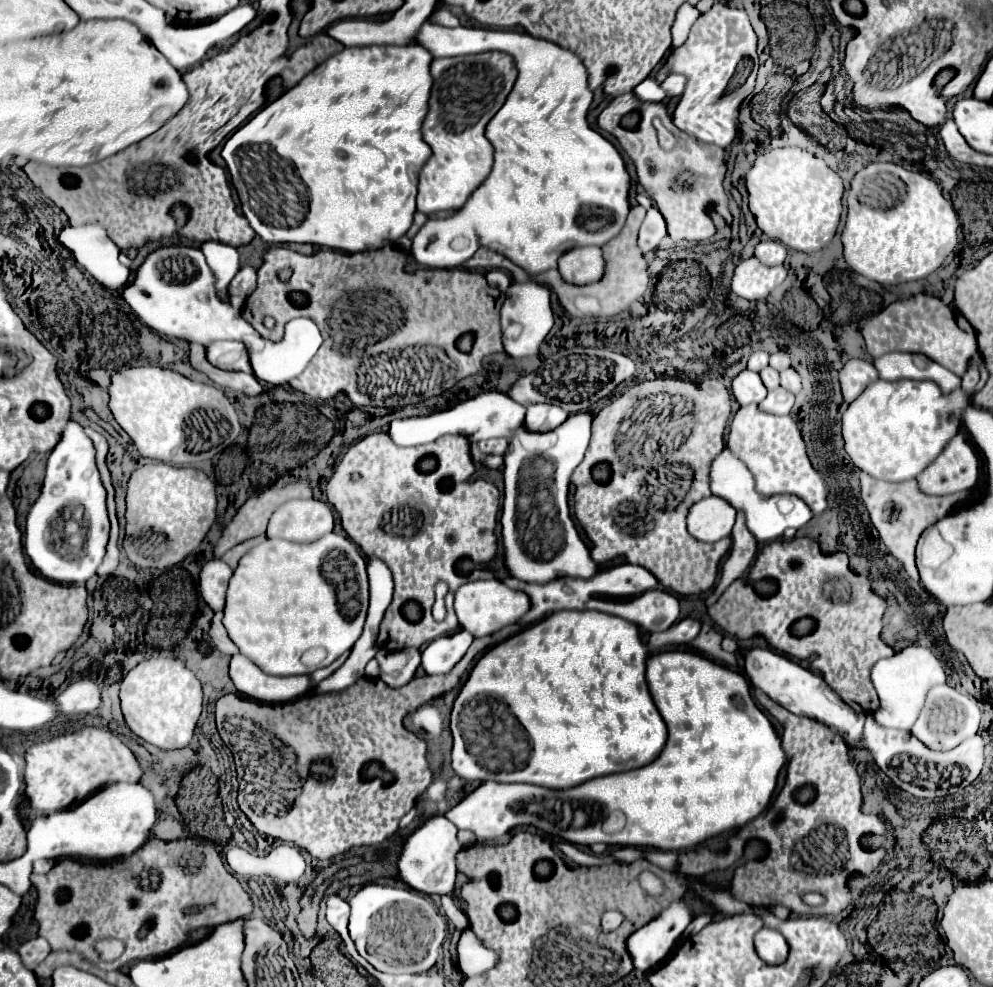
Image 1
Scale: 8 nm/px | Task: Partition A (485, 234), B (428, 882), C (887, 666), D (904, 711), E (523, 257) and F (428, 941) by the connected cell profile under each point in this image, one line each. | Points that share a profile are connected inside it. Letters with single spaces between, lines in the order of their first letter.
A E
B
C D
F

